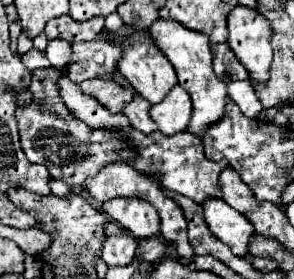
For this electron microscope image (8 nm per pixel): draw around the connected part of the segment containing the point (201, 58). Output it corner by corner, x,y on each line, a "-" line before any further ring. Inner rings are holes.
169,19
155,21
149,27
149,33
155,39
157,47
173,63
177,77
179,77
179,85
189,91
193,99
193,117
189,121
187,131
201,137
211,125
221,121
221,117
225,115
225,105
229,103
227,85
213,73
213,67
211,67
209,37
203,33
193,33
191,29
185,29
183,25
177,25
177,21
169,21

